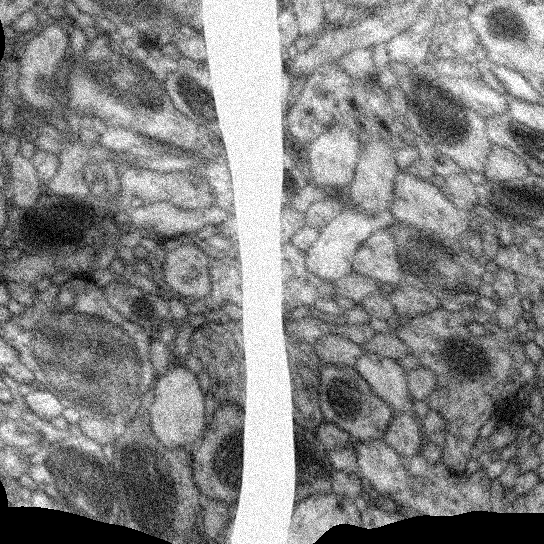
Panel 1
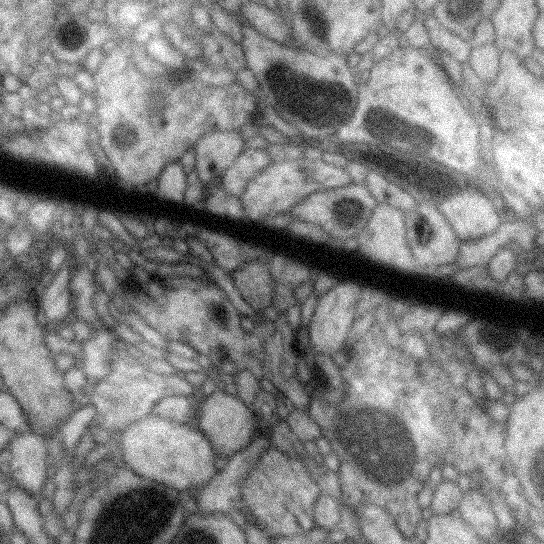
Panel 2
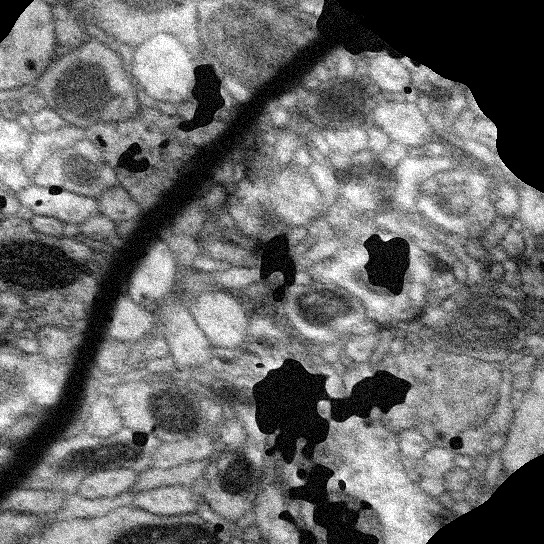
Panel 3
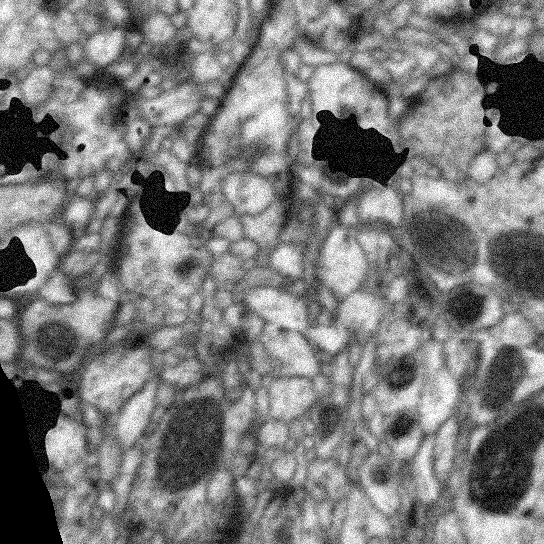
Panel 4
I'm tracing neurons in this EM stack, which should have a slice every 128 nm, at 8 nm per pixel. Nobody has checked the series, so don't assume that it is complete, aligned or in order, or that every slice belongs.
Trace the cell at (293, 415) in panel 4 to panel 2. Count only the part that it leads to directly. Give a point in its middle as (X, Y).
(331, 324)

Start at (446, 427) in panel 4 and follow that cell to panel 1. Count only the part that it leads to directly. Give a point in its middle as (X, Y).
(536, 117)

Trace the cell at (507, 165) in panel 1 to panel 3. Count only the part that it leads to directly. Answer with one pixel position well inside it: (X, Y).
(104, 418)

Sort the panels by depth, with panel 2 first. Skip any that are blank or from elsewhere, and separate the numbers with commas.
2, 4, 3, 1

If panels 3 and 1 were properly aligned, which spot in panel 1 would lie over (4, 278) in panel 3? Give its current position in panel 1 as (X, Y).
(492, 368)

